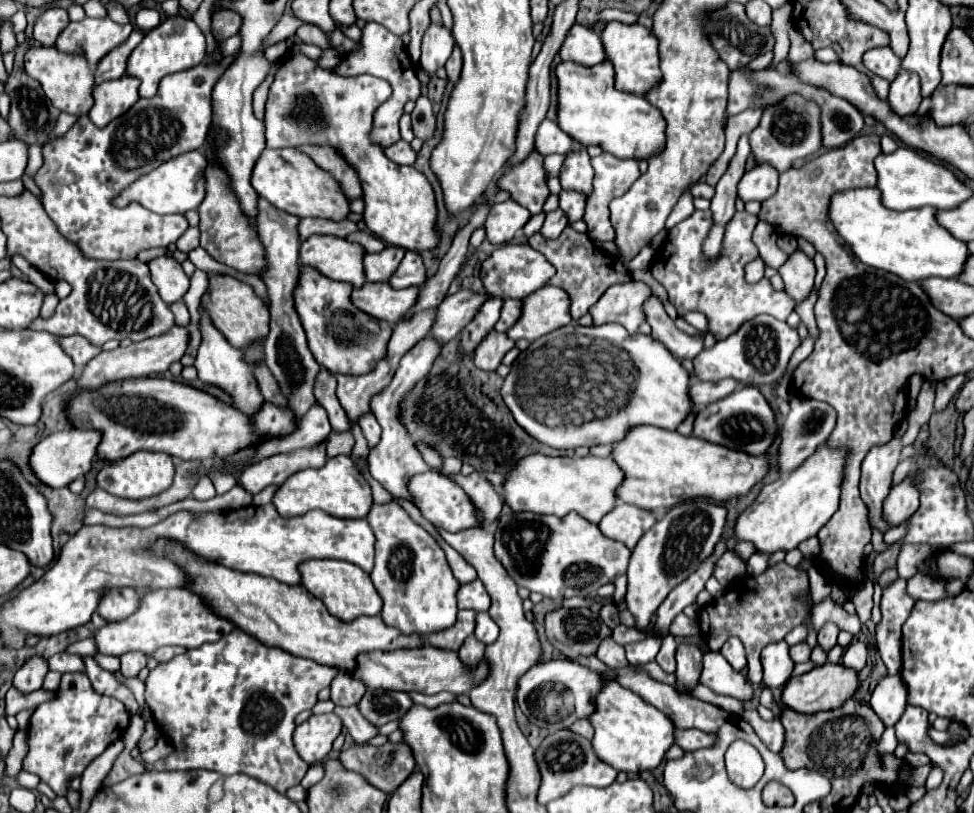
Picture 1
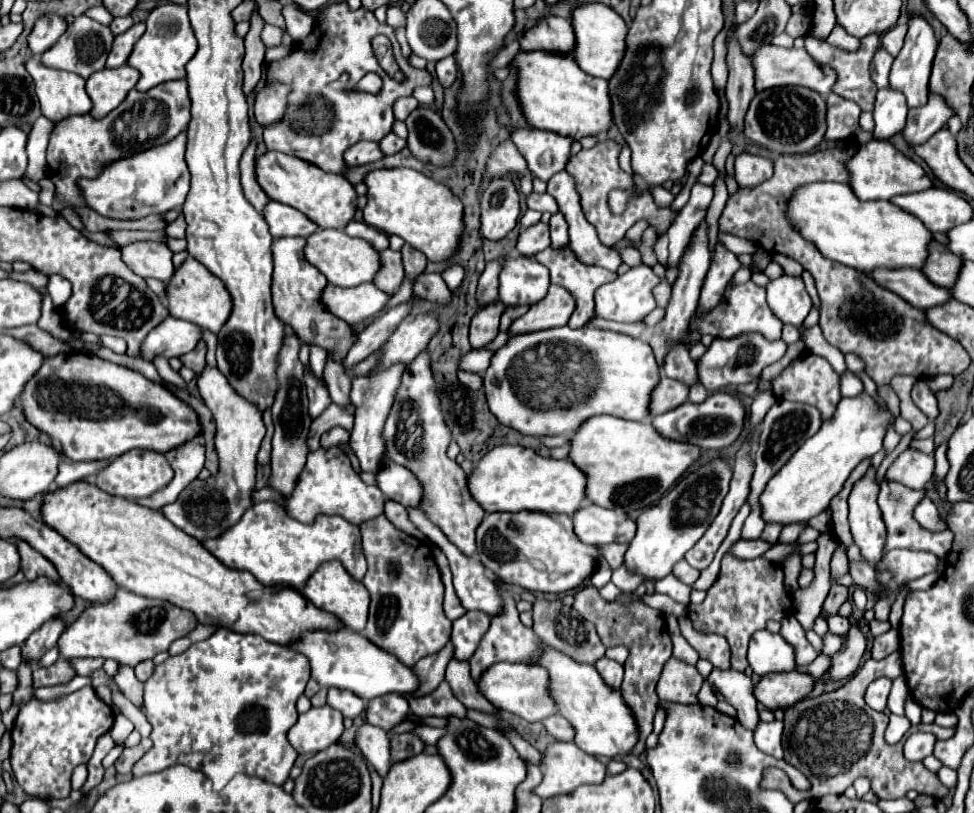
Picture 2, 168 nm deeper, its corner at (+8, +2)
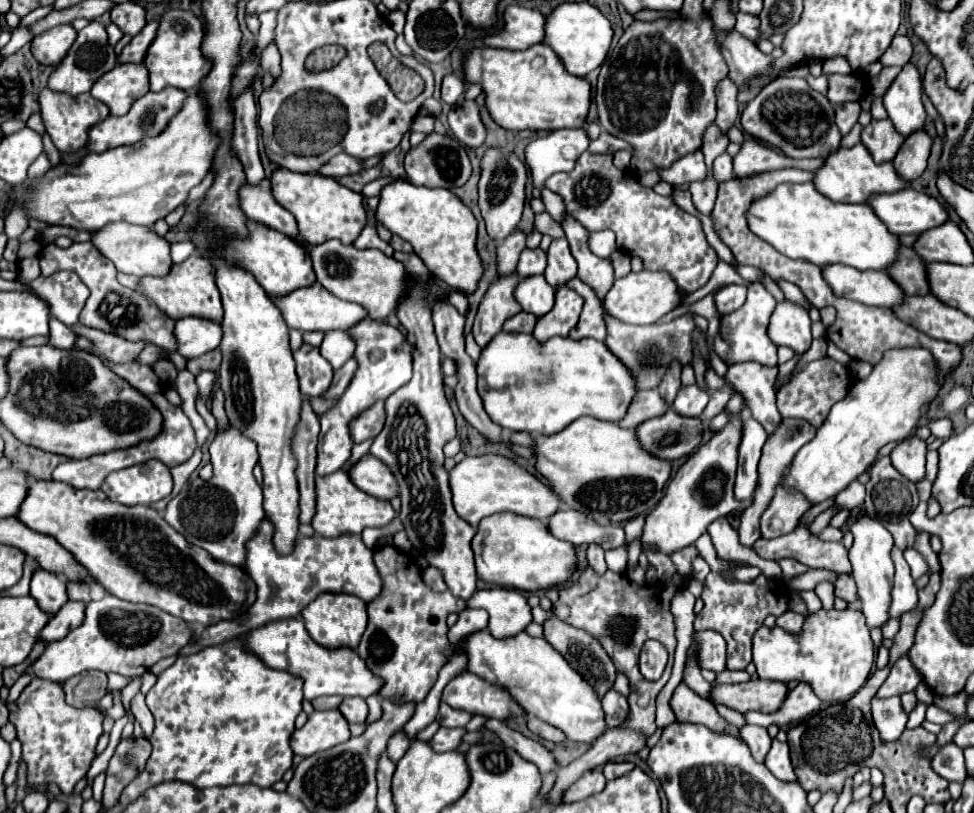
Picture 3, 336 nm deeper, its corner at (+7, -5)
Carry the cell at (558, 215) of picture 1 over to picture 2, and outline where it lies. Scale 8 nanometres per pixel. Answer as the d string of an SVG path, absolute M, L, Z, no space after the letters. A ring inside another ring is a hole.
M539 221L539 223L535 223L535 225L531 225L531 227L527 227L527 229L521 231L519 241L517 241L517 251L521 255L531 257L531 255L535 255L537 251L543 251L549 245L551 245L549 223Z

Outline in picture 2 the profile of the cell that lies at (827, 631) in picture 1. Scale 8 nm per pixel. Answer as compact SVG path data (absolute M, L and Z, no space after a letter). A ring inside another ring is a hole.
M833 585L825 603L823 603L823 609L821 609L821 619L827 619L831 615L837 615L839 607L849 599L849 587L845 585Z

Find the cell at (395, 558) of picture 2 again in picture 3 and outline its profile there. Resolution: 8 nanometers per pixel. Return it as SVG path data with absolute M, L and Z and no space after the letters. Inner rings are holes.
M376 546L374 562L384 590L380 598L368 604L368 626L358 646L358 656L376 678L384 680L384 688L378 692L382 700L390 700L392 704L418 704L428 696L446 660L450 646L446 638L446 616L450 612L462 612L466 602L456 600L448 590L442 594L428 590L414 562L394 546Z

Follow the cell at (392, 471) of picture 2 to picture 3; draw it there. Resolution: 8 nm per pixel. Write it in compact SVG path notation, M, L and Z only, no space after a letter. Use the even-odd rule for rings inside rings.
M364 454L356 464L352 464L348 476L360 490L378 496L380 500L390 500L398 496L396 478L392 476L390 468L372 454Z

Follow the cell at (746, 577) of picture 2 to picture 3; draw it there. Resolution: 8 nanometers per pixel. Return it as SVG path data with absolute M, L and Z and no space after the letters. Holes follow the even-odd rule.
M702 534L694 546L698 548L700 556L710 564L711 572L706 578L706 588L702 592L702 600L704 600L704 609L696 615L694 620L694 630L716 630L724 636L726 644L728 644L728 656L726 656L726 668L728 670L744 670L750 662L752 662L752 636L754 632L762 626L764 618L768 614L780 616L782 612L788 610L788 592L784 582L774 582L772 578L766 576L758 576L752 582L746 584L732 584L726 582L718 572L724 570L734 570L739 565L735 561L726 561L718 558L712 540L708 534Z

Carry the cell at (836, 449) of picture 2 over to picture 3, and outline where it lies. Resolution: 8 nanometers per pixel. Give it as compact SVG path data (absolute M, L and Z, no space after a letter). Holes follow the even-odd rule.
M892 348L872 368L870 376L858 380L846 398L836 402L818 428L814 440L798 450L792 462L792 476L786 484L800 488L812 504L820 504L852 480L856 480L876 460L882 446L904 440L916 428L924 404L930 404L940 392L938 366L926 348Z

